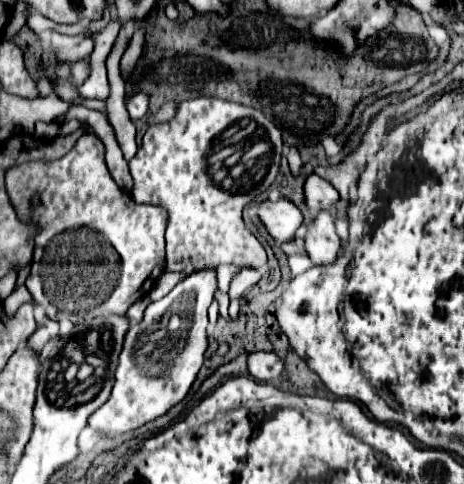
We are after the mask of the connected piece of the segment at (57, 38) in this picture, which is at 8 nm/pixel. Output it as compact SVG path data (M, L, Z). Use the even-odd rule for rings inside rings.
M52 32L52 44L60 48L58 60L66 62L66 64L72 64L72 62L80 60L82 56L86 56L94 50L92 34L78 34L74 38L66 38L66 36L60 36L60 34Z

